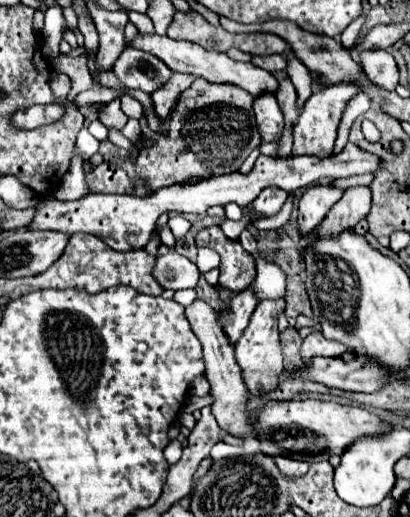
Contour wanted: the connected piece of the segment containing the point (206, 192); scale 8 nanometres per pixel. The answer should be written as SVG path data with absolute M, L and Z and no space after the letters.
M347 143L347 147L339 155L331 155L331 159L311 159L309 155L303 155L301 159L295 159L295 157L273 159L273 157L259 155L257 163L249 175L229 173L229 175L203 179L195 185L177 183L177 185L171 185L165 189L157 189L155 193L151 193L147 197L91 193L79 201L48 200L44 204L37 203L35 216L33 221L27 225L27 229L31 229L31 231L59 231L65 235L91 233L115 251L135 251L135 249L143 249L147 245L157 219L165 211L205 215L205 211L211 205L237 203L243 211L247 211L247 217L253 223L253 221L261 219L261 215L251 207L251 203L253 203L253 199L257 199L261 189L265 189L267 185L277 185L285 191L297 191L301 187L309 187L311 183L319 181L321 177L337 179L337 177L349 177L349 175L359 175L359 173L373 173L379 167L381 167L381 161L367 151L361 151L355 143Z

